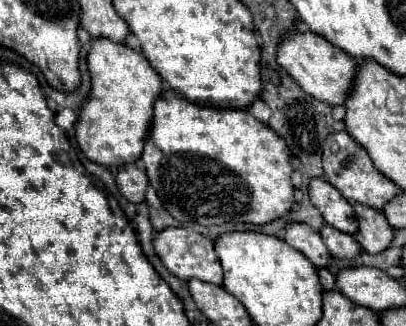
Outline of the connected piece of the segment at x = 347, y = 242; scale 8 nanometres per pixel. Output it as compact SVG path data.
M323 225L319 229L319 235L325 241L327 251L333 257L337 257L337 259L351 259L351 257L355 257L361 251L361 247L355 243L355 237L353 235L343 233L343 231L337 231L331 225Z

